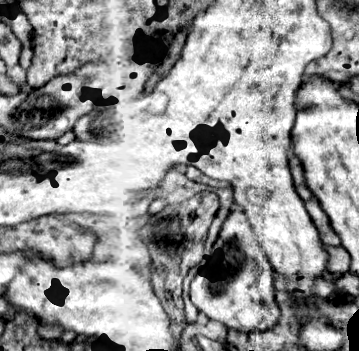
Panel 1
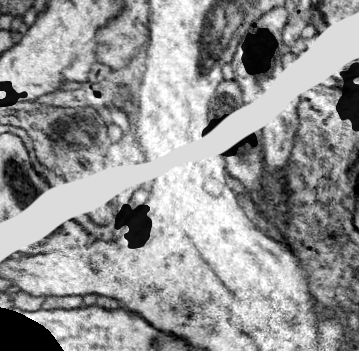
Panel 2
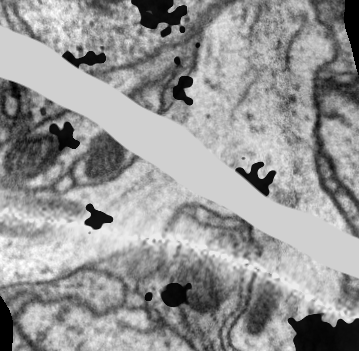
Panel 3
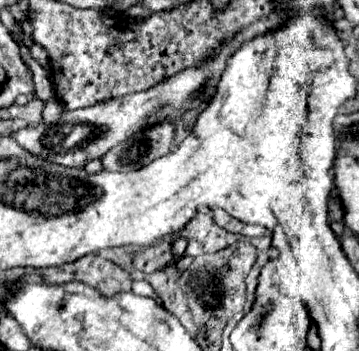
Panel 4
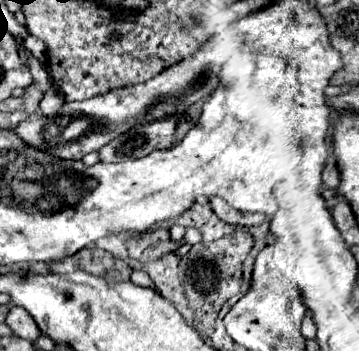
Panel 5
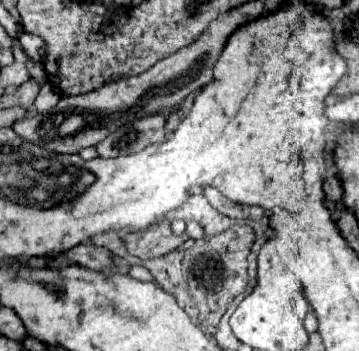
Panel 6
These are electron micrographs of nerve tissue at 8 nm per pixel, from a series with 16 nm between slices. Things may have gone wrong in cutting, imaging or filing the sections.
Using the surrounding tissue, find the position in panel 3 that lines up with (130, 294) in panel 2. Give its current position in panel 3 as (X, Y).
(303, 150)

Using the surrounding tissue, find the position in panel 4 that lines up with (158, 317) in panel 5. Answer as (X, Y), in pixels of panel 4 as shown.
(160, 326)

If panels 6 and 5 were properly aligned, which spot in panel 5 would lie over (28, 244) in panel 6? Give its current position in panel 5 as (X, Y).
(34, 250)

